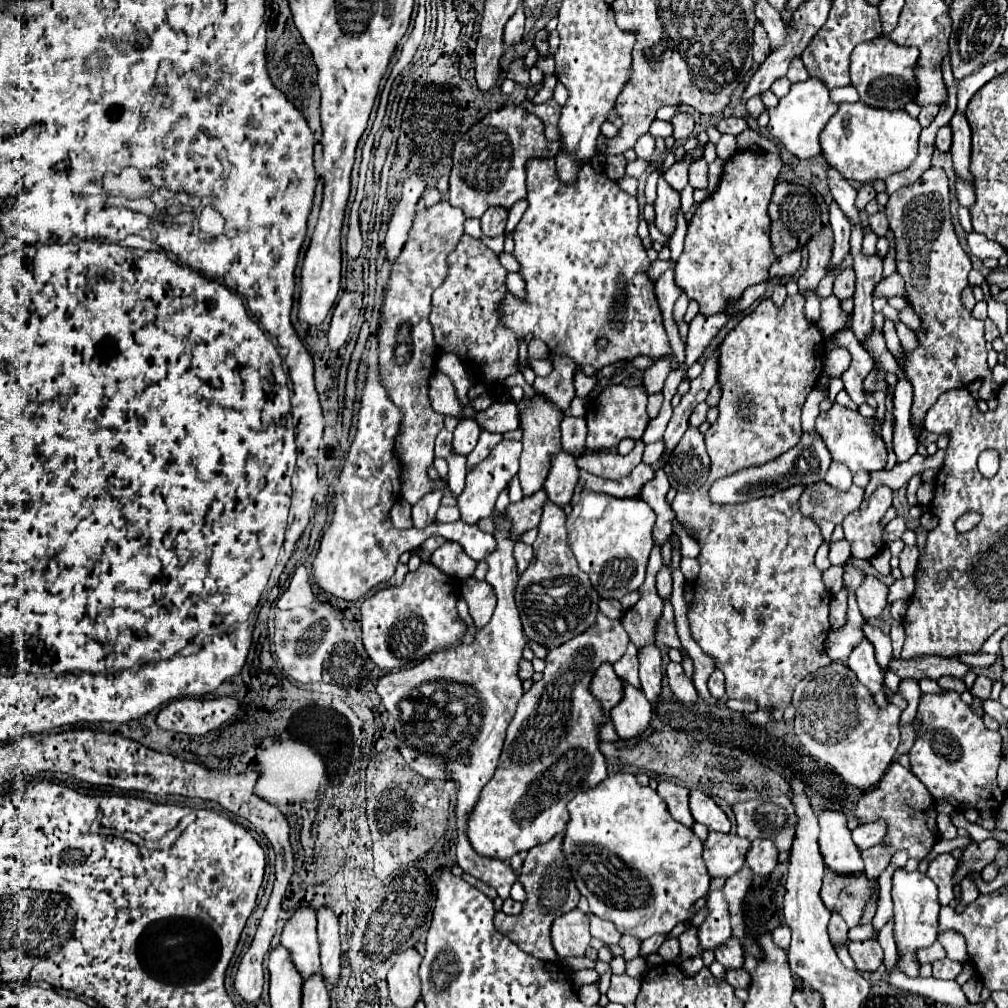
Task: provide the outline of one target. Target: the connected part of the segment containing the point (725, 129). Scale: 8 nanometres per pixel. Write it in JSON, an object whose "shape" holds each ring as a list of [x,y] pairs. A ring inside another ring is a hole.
{"shape":[[[726,118],[726,120],[720,120],[718,126],[716,126],[722,134],[742,134],[746,128],[748,128],[748,122],[744,118]]]}

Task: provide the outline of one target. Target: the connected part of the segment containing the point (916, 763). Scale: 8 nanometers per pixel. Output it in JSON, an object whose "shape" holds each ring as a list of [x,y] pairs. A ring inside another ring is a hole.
{"shape":[[[954,690],[944,694],[922,694],[916,720],[918,736],[908,756],[914,776],[918,776],[928,792],[936,800],[950,802],[954,808],[968,804],[968,808],[976,810],[998,810],[1004,802],[1004,792],[996,782],[1002,744],[1000,732],[988,730],[982,718],[964,704]]]}

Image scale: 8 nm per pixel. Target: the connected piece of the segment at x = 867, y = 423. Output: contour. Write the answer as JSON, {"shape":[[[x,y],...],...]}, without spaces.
{"shape":[[[832,404],[832,408],[828,412],[820,412],[818,422],[816,422],[816,430],[822,434],[832,460],[842,462],[844,466],[850,468],[852,474],[856,474],[858,470],[882,470],[886,466],[888,460],[888,450],[886,444],[882,440],[882,436],[876,432],[876,428],[882,430],[884,426],[884,408],[880,406],[880,414],[874,418],[864,418],[858,410],[848,410],[840,404]]]}

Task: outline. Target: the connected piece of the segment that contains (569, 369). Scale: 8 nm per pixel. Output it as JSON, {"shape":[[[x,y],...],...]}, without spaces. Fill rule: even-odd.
{"shape":[[[550,356],[554,362],[554,370],[550,376],[546,378],[536,378],[534,380],[534,390],[546,398],[548,402],[552,402],[556,408],[560,408],[562,412],[568,410],[572,398],[575,397],[574,382],[572,382],[572,374],[576,364],[570,362],[570,358],[562,358],[562,356]]]}

